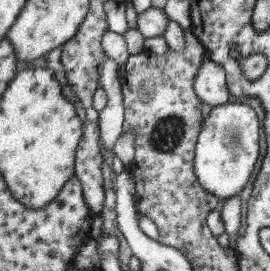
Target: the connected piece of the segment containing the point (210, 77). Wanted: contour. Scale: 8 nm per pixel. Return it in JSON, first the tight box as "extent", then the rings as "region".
{"extent":[192,59,232,107],"region":[[[209,59],[202,61],[197,68],[192,88],[195,95],[211,107],[225,105],[225,102],[232,101],[232,97],[226,88],[222,67]]]}

